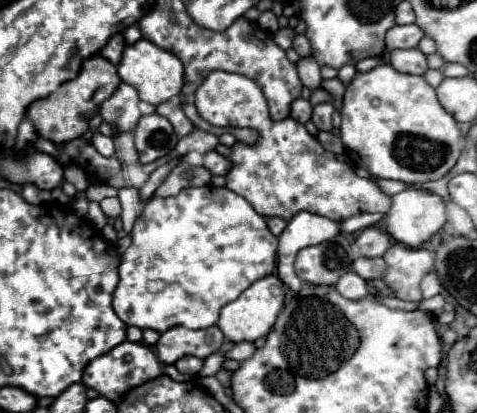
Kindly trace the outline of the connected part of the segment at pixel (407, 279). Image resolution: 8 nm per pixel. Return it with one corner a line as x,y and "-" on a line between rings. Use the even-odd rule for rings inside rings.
393,243
383,255
387,273
383,283
393,289
395,297
405,301
421,301
419,283
433,269
433,253
423,247
407,247
401,243

